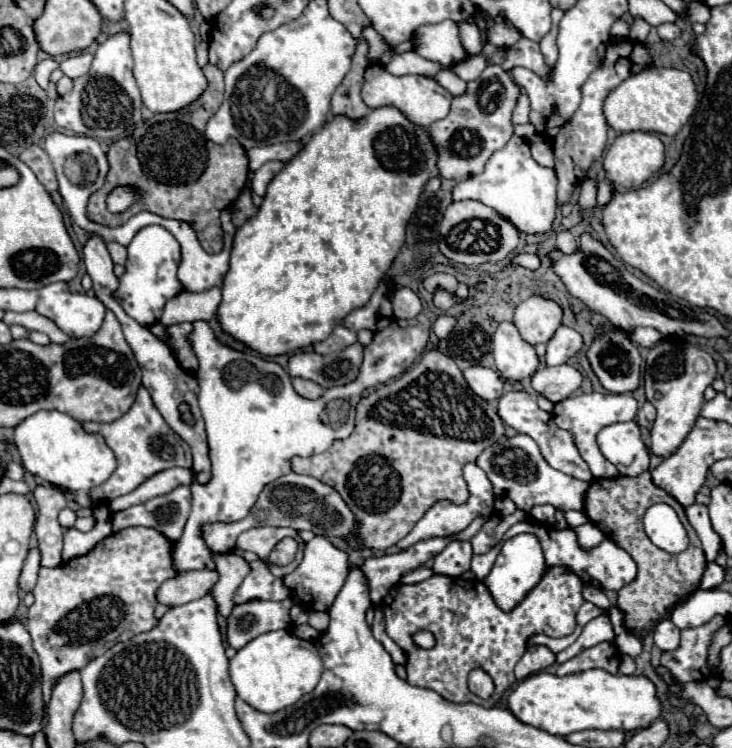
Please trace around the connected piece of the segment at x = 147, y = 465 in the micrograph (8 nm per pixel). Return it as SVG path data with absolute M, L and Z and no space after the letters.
M140 387L136 393L136 399L132 403L132 407L118 417L112 423L84 423L84 429L88 433L98 433L106 439L108 447L114 451L116 459L118 459L118 467L112 473L112 477L102 483L100 487L94 487L90 491L90 497L96 503L108 503L114 497L126 495L130 491L134 491L138 485L142 485L148 477L152 477L158 471L164 469L172 469L172 467L186 467L192 469L192 453L190 447L186 445L186 441L182 441L164 421L164 417L158 413L150 393Z

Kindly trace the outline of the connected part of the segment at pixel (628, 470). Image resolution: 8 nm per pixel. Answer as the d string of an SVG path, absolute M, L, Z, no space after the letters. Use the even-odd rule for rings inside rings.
M636 421L608 425L598 433L596 441L602 455L616 465L620 475L636 477L648 469L650 453L642 443Z

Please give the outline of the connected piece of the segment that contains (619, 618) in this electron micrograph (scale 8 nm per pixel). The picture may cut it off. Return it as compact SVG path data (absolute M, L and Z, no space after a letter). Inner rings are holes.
M612 607L612 609L608 611L608 617L610 617L612 625L614 625L614 633L616 633L616 635L620 635L620 633L626 631L626 627L624 627L624 615L622 615L622 611L620 611L618 607Z

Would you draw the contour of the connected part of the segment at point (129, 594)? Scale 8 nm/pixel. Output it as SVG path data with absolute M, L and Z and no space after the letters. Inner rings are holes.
M150 527L122 529L82 557L54 569L42 567L32 591L36 601L28 609L26 629L42 663L44 703L48 703L52 687L62 675L86 667L126 633L150 631L158 623L154 617L156 589L174 575L172 543Z

